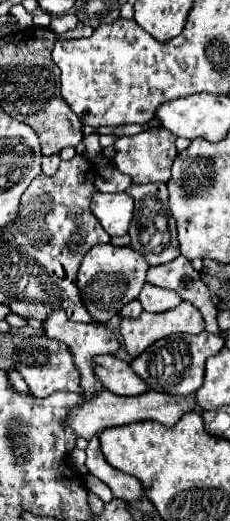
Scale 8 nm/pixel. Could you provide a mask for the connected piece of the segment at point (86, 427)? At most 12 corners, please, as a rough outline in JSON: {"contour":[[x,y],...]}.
{"contour":[[106,389],[72,407],[74,435],[136,421],[172,427],[194,409],[194,395],[146,391],[120,397]]}

